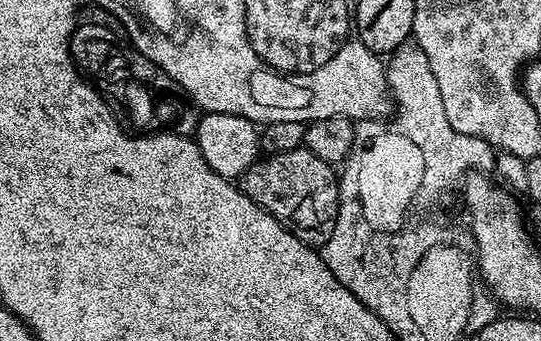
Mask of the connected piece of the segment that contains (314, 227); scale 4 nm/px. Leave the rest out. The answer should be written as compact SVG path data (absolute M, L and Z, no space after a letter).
M305 146L291 152L259 157L241 176L241 189L265 209L293 237L316 249L322 248L337 225L339 176L332 164L314 156Z

